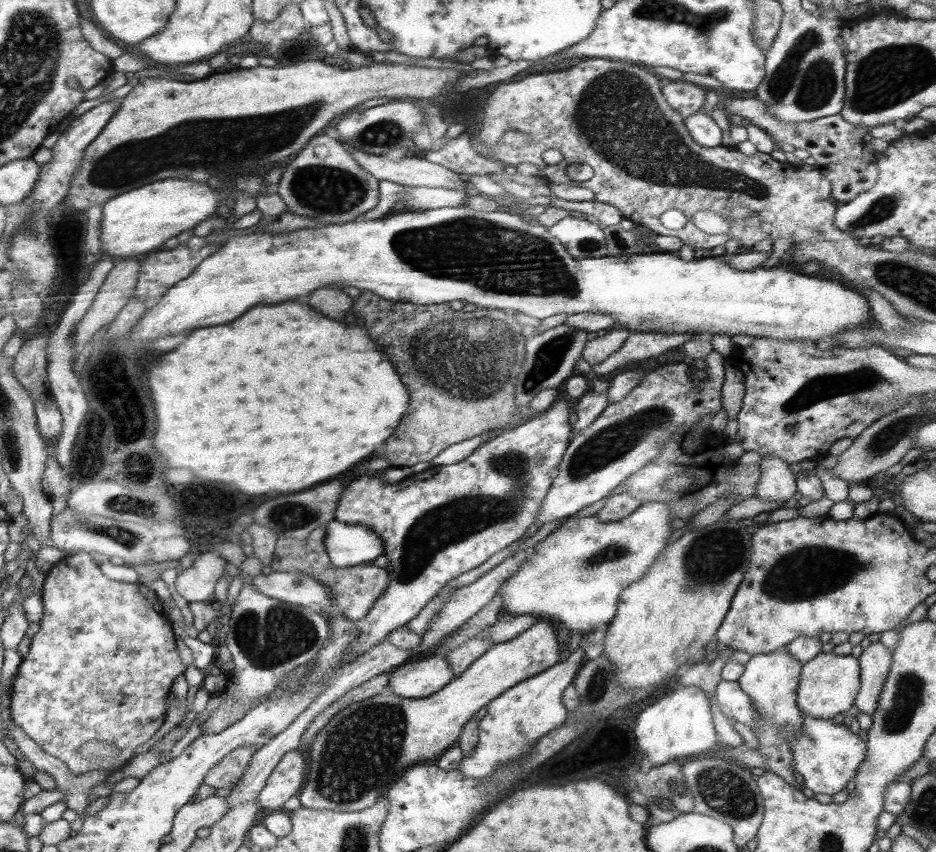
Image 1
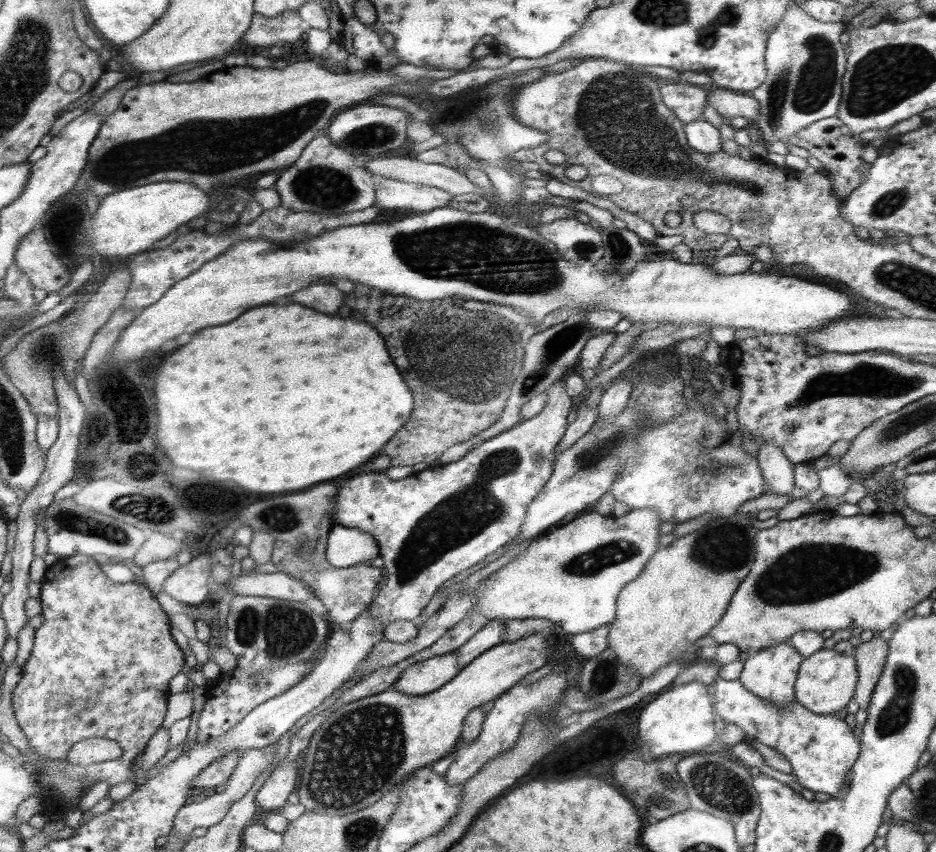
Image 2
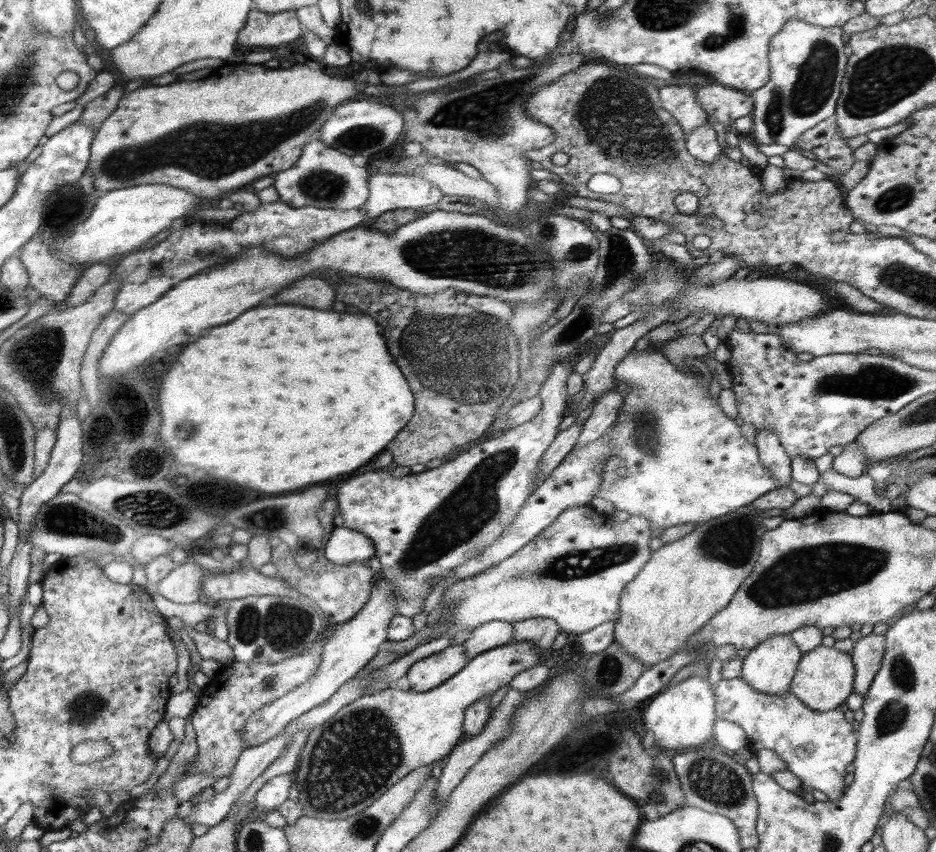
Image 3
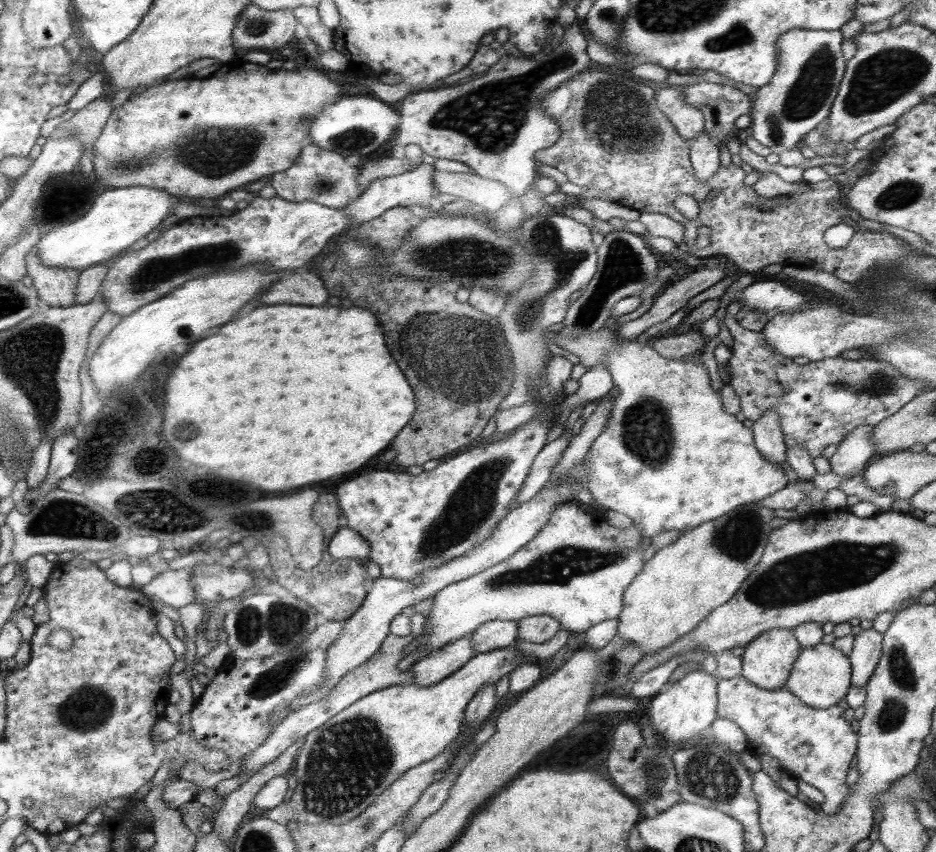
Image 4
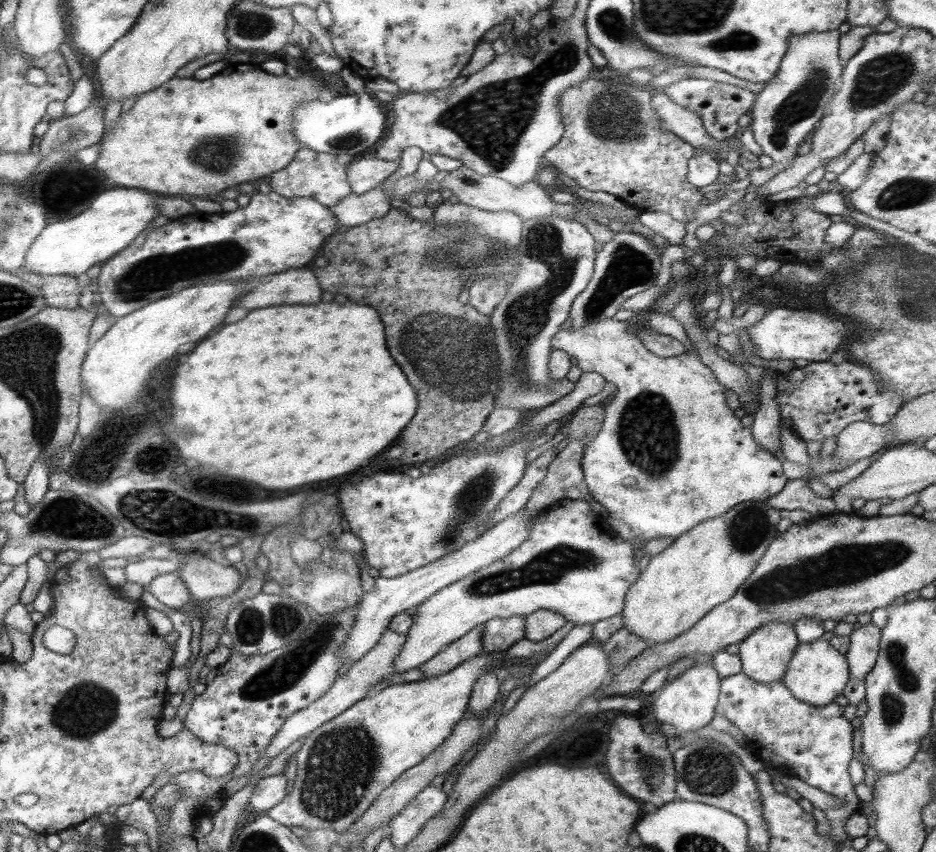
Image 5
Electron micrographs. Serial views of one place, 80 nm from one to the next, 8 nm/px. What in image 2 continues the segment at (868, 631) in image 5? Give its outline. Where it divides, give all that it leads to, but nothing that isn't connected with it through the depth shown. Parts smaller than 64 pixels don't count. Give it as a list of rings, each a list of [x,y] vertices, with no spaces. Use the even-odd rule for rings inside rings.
[[[872,637],[855,648],[852,655],[858,670],[858,680],[853,699],[859,708],[867,710],[878,679],[884,669],[889,644],[881,637]]]

